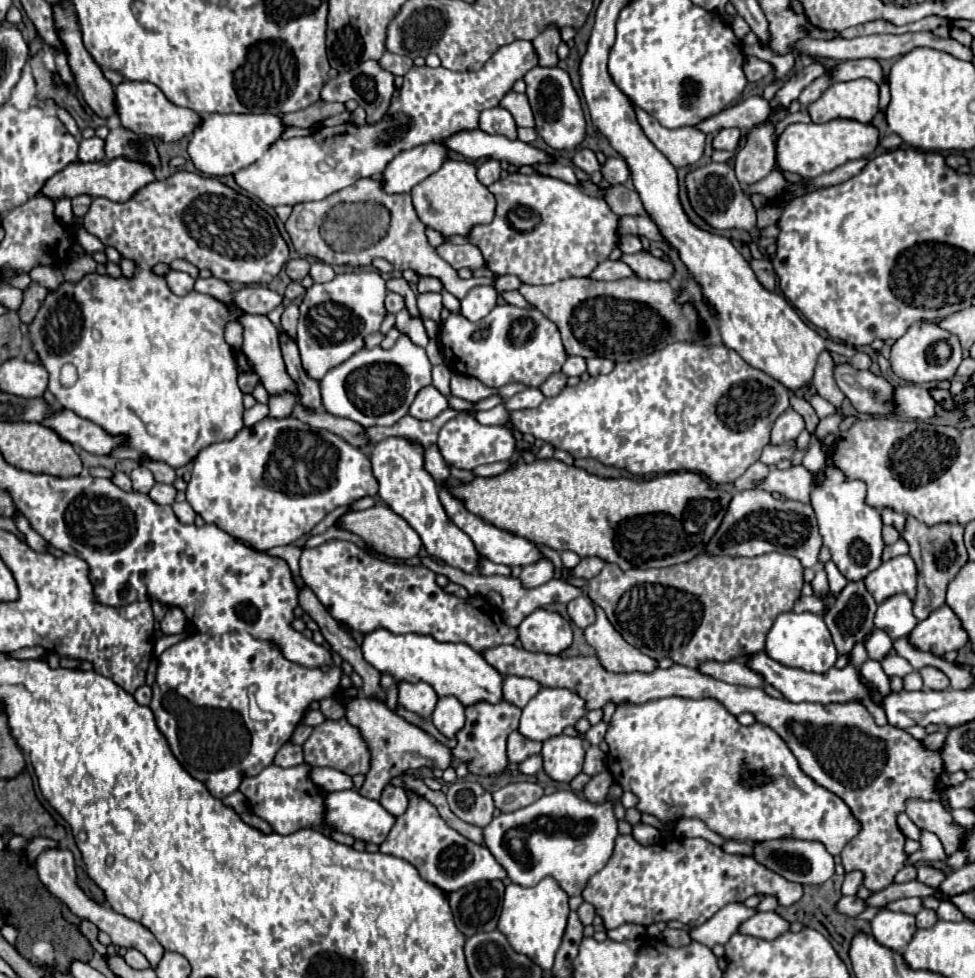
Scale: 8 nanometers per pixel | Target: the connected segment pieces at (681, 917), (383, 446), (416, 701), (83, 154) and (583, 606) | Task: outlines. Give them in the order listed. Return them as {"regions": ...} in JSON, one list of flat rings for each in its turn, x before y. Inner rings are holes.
{"regions":[[[619,835,615,839,615,849,609,863,589,879,583,891,583,899,595,907,597,915,603,919,605,929,609,931,623,923,649,927,659,921,679,921,691,927,699,927,703,925,703,921,711,919,723,905,743,903,755,893,775,895,779,899,779,905,793,905,801,899,803,887,787,881,785,877,779,877,779,873,771,873,771,869,763,869,763,865,759,865,753,857,729,855,721,847,705,839,671,839,645,847,639,845,631,835]],[[387,437,381,443,377,443,371,451,373,475,379,483,377,495,383,503,387,503,399,517,403,517,417,531,431,557,451,567,457,567,463,573,477,573,479,553,473,541,447,517,437,495,439,485,423,467,425,461,423,453,425,449,421,445,415,445,415,441,407,441,407,437]],[[419,681,419,683,397,683,399,685,399,703,409,709,419,713,421,717,429,719,439,697,435,693,435,689,431,689,431,685]],[[91,137,91,139,83,139,79,143,79,161,89,163,89,161,101,161,105,159,105,151,103,151,105,141,99,137]],[[579,595,573,601,569,601,567,613,569,613,571,621,581,629,585,629,587,625,591,625,595,621,595,611,591,607,591,599,585,597,585,595]]]}

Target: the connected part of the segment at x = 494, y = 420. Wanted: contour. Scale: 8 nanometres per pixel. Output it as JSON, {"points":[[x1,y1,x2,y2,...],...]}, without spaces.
{"points":[[497,405,491,411,479,411,475,413,475,419,483,425,505,425,509,421,509,411,505,409,505,405]]}

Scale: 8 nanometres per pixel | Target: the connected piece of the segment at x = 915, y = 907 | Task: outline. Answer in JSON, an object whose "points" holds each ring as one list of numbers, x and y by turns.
{"points":[[913,897,913,899,897,899,885,905,889,911,901,911,901,913,909,913,909,915,917,915,921,911,921,899]]}

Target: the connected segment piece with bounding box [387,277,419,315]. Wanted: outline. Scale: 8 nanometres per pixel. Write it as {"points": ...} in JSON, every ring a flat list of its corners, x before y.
{"points":[[391,277,391,279,387,281,387,289,389,289,389,291,393,291,393,293,399,293,399,295,403,295,403,297,405,297,405,303,407,303,407,309,409,309,409,313,413,313,413,315,419,315,419,311,417,311,417,305,415,305,415,293,411,291,409,283,407,283,403,277]]}

